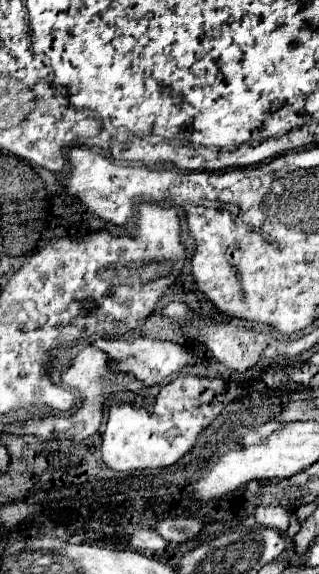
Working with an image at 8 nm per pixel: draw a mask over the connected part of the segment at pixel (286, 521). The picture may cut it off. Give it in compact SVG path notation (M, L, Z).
M258 507L254 517L262 527L272 527L278 531L286 531L290 527L290 513L284 507Z

